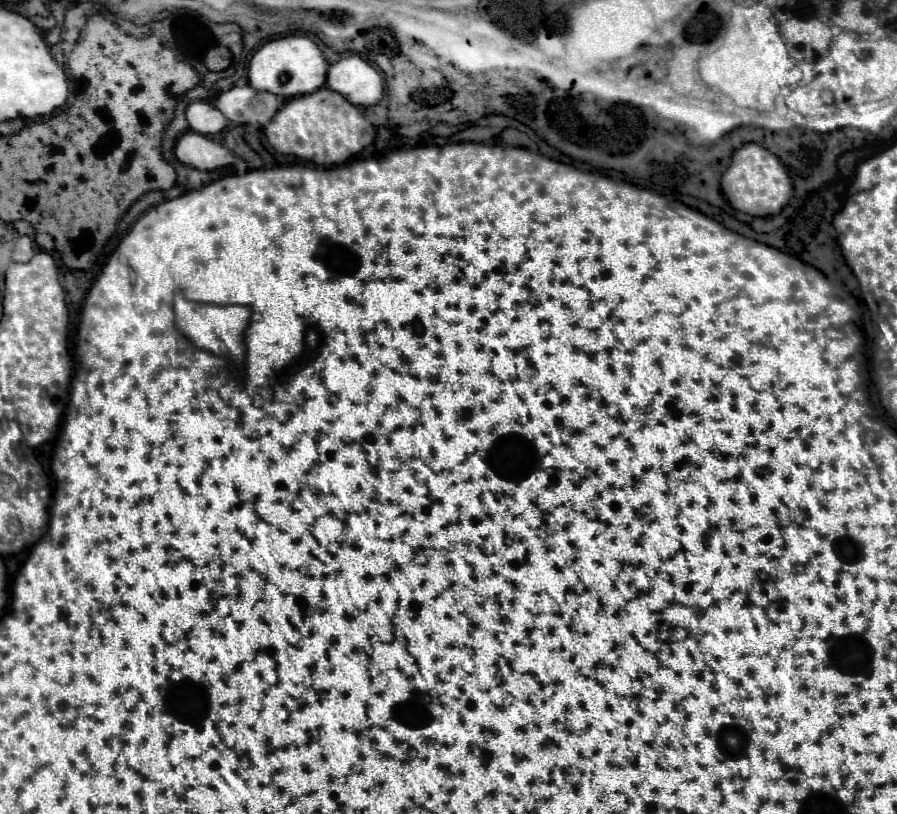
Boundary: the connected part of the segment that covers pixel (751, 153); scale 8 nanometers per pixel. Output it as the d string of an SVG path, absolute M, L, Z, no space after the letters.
M743 144L733 154L731 166L721 178L721 190L735 210L745 212L749 216L779 214L779 210L783 210L783 206L789 202L793 194L791 178L783 168L783 164L779 162L779 158L759 144Z

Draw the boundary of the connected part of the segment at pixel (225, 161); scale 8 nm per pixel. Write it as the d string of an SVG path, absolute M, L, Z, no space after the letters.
M193 130L185 132L175 146L175 156L179 162L193 166L197 170L215 170L233 164L233 154L225 146L209 140Z

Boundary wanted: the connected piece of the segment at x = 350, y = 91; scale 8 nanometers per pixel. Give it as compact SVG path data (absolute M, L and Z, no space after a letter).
M357 54L345 56L329 66L327 86L355 106L373 106L383 98L381 74Z

